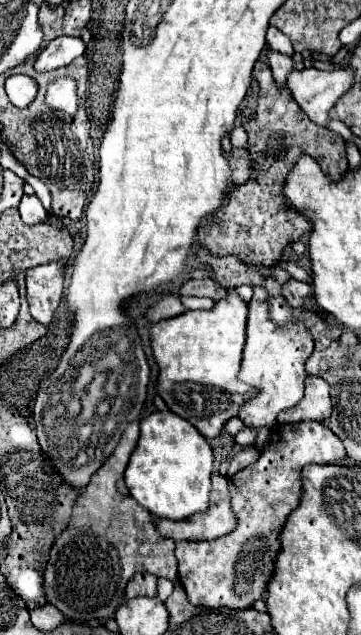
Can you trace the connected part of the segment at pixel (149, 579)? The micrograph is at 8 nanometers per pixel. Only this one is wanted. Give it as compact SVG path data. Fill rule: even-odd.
M136 573L128 585L126 585L126 597L132 599L132 597L156 597L156 585L158 585L158 579L152 575L152 573Z

